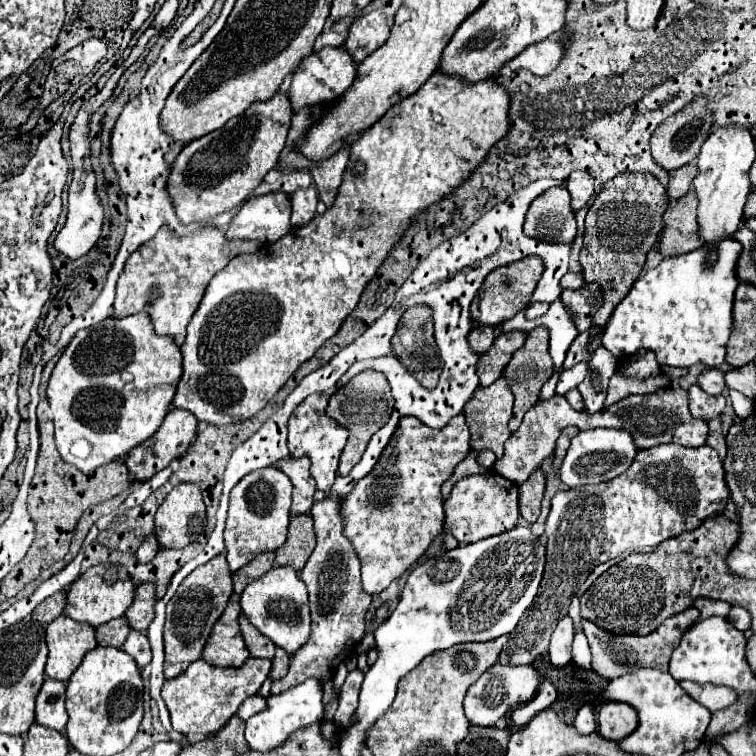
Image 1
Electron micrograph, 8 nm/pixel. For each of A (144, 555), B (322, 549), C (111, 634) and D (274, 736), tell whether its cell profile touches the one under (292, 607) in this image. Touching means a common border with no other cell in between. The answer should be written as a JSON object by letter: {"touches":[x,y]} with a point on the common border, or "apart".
{"A":"apart","B":{"touches":[309,613]},"C":"apart","D":"apart"}

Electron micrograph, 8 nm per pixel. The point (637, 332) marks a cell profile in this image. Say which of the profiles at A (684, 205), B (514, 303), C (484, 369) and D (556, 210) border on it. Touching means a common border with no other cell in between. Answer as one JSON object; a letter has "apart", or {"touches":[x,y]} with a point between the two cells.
{"A":{"touches":[683,253]},"B":"apart","C":"apart","D":"apart"}

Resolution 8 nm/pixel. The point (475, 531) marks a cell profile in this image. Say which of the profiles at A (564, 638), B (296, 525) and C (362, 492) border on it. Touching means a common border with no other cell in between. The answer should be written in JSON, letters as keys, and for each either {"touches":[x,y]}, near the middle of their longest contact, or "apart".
{"A":"apart","B":"apart","C":{"touches":[444,514]}}

